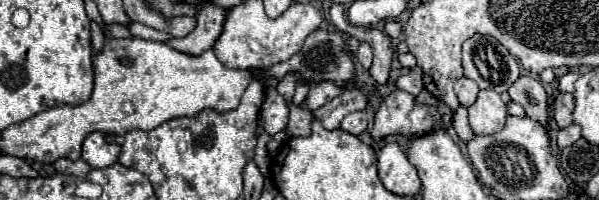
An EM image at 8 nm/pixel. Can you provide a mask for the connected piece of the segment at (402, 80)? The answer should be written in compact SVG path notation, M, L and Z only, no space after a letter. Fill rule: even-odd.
M418 66L396 80L396 90L404 90L404 92L408 92L412 96L416 96L422 88L424 88L424 84L422 84L422 68L418 68Z

